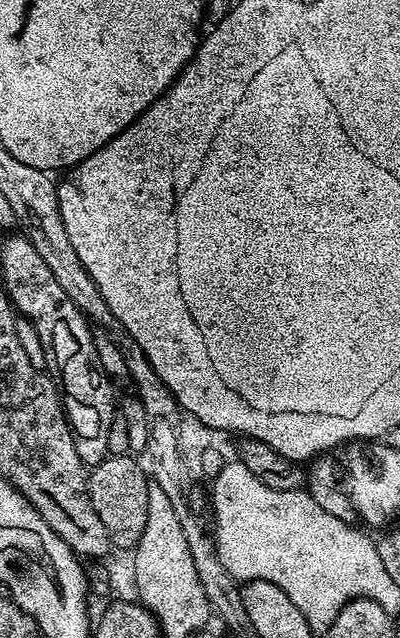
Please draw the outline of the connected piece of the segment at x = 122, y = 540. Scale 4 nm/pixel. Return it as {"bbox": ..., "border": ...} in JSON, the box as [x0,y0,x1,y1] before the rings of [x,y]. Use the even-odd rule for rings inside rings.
{"bbox":[87,454,150,549],"border":[[[132,454],[109,455],[87,475],[89,500],[107,529],[107,537],[114,548],[133,549],[147,525],[147,487],[150,479],[139,469]]]}

